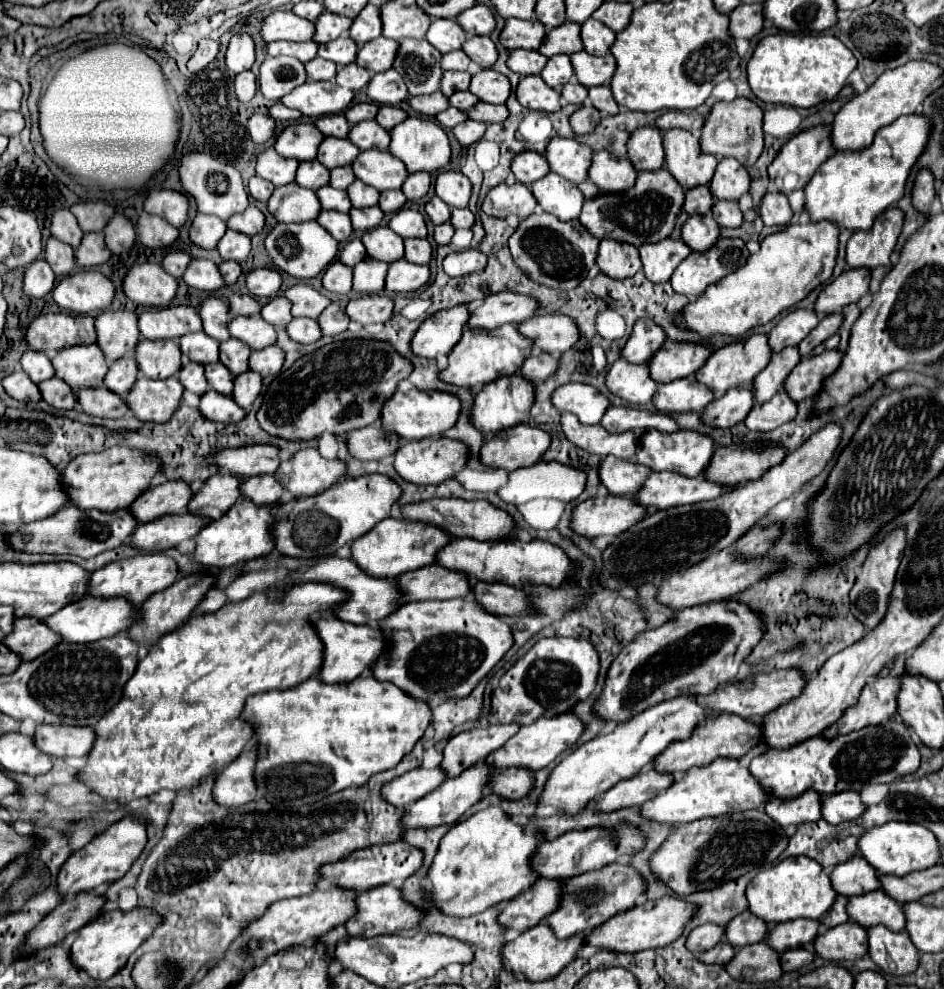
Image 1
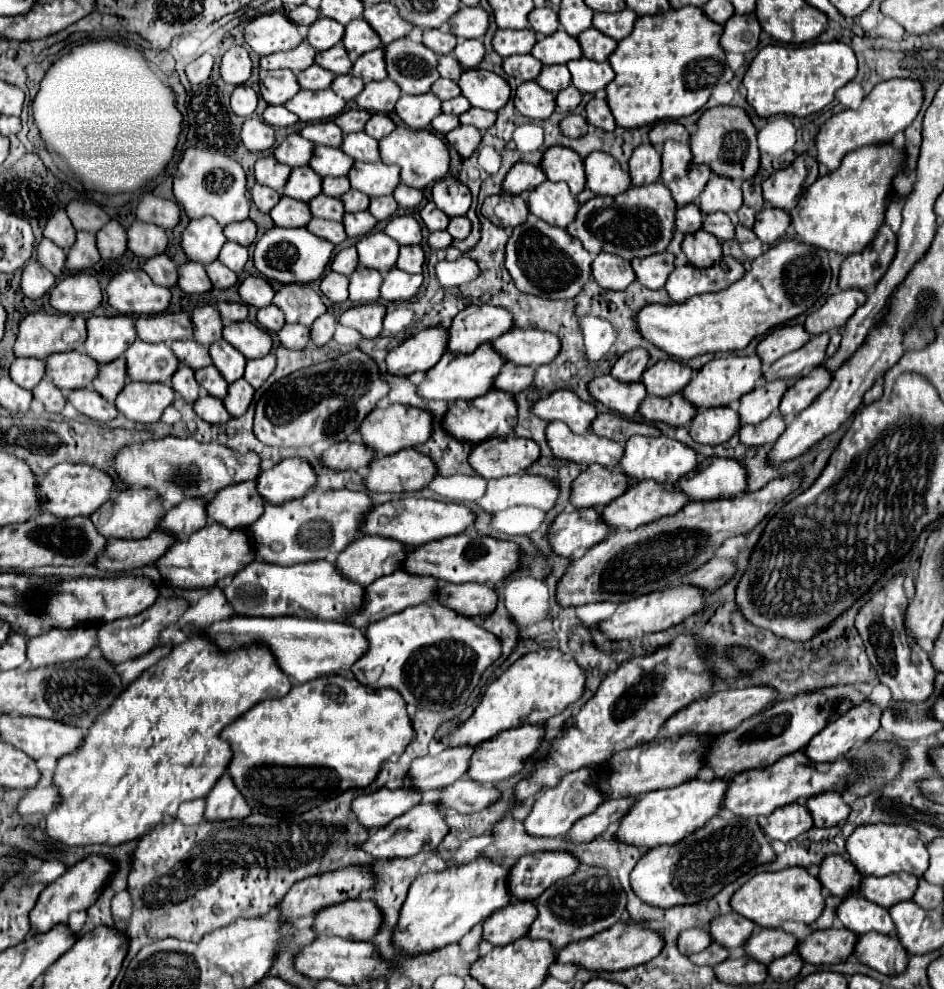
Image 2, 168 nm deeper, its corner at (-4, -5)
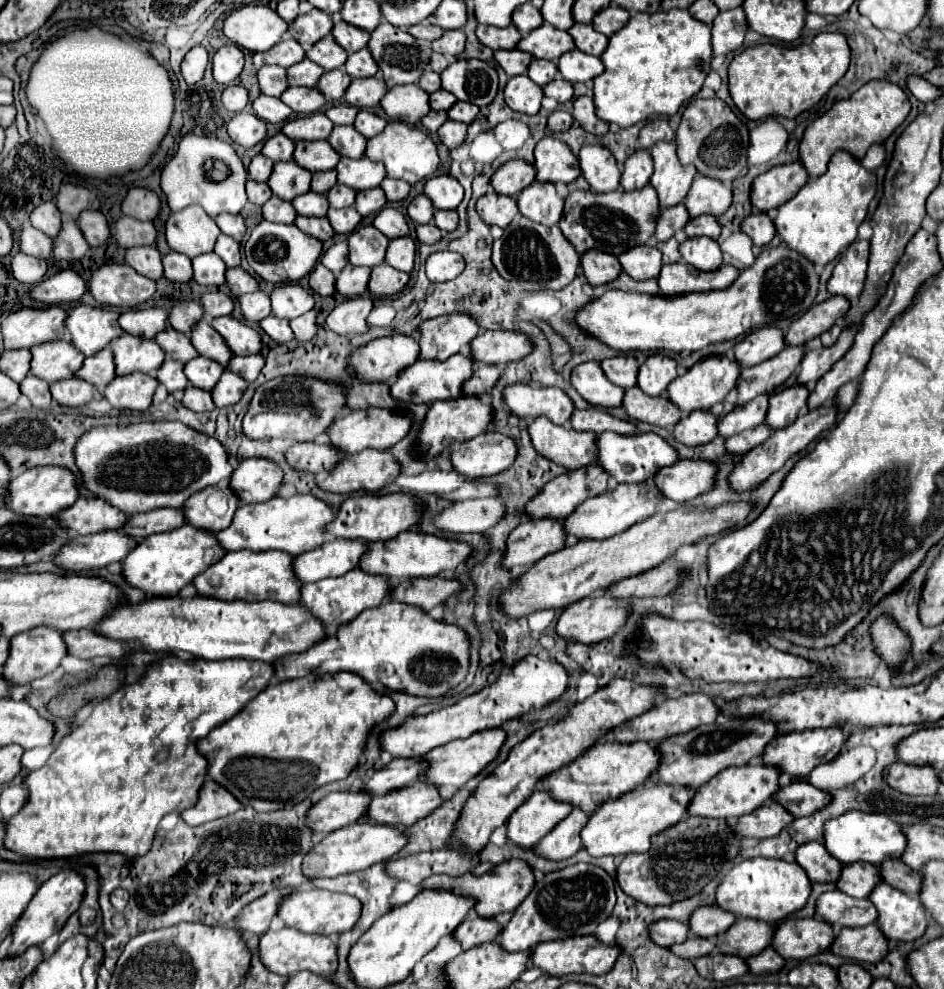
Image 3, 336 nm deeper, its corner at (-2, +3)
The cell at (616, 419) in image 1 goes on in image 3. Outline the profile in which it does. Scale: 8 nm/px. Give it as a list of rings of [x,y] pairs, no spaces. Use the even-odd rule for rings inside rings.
[[[601,408],[575,410],[569,424],[575,430],[589,430],[589,432],[597,432],[597,434],[603,434],[607,430],[617,432],[617,434],[635,434],[637,432],[637,426],[633,422],[619,420],[619,418],[603,412]]]

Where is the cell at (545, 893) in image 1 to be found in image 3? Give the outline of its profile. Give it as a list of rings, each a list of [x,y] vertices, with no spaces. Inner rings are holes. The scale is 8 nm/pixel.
[[[471,910],[467,914],[467,918],[461,922],[461,926],[457,926],[455,936],[461,940],[463,950],[479,946],[483,942],[491,942],[501,934],[503,926],[497,922],[497,918],[483,918],[477,916],[475,910]]]

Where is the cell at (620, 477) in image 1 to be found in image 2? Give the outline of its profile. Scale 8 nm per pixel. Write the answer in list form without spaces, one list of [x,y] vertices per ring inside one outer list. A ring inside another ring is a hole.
[[[587,466],[571,484],[569,502],[575,508],[603,508],[617,494],[627,490],[627,478],[619,470],[605,466]]]

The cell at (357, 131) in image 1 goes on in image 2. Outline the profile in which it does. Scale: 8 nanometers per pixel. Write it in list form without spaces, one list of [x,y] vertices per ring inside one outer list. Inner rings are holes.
[[[365,132],[347,134],[343,138],[343,152],[349,154],[353,160],[361,162],[377,162],[379,160],[379,142]]]

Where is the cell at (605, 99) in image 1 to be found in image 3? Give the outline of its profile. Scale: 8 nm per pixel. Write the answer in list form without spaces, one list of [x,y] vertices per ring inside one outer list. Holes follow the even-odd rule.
[[[579,96],[575,100],[575,110],[573,110],[573,118],[591,134],[607,134],[609,130],[609,124],[601,118],[597,118],[595,114],[595,102],[591,96]]]

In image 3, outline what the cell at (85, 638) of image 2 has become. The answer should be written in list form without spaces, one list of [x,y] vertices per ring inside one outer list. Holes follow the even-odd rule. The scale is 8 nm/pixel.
[[[41,626],[41,628],[29,630],[29,632],[23,632],[23,634],[17,634],[11,638],[11,654],[3,666],[3,676],[13,686],[25,686],[25,684],[31,684],[33,680],[43,678],[49,672],[53,672],[65,656],[67,656],[67,644],[63,640],[63,632]]]

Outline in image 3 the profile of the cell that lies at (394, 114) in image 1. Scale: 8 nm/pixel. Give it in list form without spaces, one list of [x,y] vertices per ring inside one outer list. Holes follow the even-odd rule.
[[[359,110],[357,120],[355,120],[355,128],[365,136],[365,138],[373,138],[375,134],[379,134],[385,128],[385,120],[381,116],[377,116],[371,110]]]

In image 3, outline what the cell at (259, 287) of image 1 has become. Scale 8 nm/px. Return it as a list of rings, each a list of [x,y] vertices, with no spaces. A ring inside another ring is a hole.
[[[229,268],[227,270],[227,286],[233,296],[243,296],[247,292],[259,290],[259,282],[243,268]]]

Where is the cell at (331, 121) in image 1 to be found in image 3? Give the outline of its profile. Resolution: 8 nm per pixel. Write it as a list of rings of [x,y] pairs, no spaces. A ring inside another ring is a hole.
[[[315,112],[315,114],[299,116],[291,122],[287,122],[281,132],[287,134],[289,138],[293,138],[295,142],[299,142],[299,140],[327,140],[333,126],[335,124],[323,112]]]

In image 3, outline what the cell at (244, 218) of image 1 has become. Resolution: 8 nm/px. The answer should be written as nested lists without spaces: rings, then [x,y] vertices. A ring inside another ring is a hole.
[[[219,214],[219,216],[215,218],[215,222],[217,222],[217,226],[221,228],[223,234],[235,238],[237,242],[241,242],[243,236],[245,236],[245,232],[247,232],[245,220],[243,220],[241,214],[235,214],[235,216],[233,216],[233,214]]]

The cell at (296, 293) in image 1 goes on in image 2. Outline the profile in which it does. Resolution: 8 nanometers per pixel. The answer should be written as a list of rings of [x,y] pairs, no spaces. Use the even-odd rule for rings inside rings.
[[[287,284],[275,294],[273,304],[285,314],[285,322],[297,322],[311,326],[315,318],[327,312],[321,296],[307,284]]]

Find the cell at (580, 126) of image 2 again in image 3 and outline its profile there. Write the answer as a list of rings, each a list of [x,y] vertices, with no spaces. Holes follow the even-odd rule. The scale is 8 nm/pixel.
[[[557,110],[557,112],[553,112],[551,116],[549,116],[549,130],[553,130],[553,132],[561,132],[561,130],[569,130],[571,128],[571,124],[573,124],[575,120],[573,120],[573,116],[569,114],[569,112],[561,112],[561,110]]]

